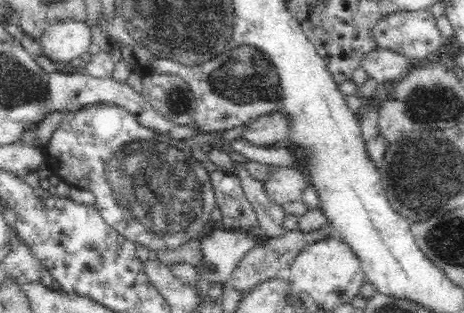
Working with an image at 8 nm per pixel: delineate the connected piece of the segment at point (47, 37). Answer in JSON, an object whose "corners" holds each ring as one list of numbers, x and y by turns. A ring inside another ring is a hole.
{"corners":[[61,21,52,24,36,41,40,52,50,62,71,65,80,62,80,56,89,52,91,26,85,23]]}

